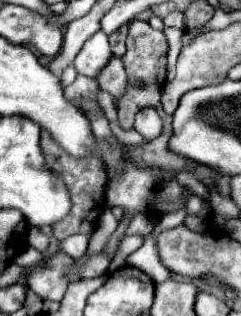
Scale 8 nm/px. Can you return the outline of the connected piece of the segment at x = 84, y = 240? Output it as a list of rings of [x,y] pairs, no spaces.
[[[96,222],[94,230],[90,234],[76,234],[76,236],[70,236],[66,240],[62,240],[62,250],[68,254],[68,256],[82,256],[86,252],[86,246],[90,244],[92,240],[92,234],[100,228],[100,222]]]

